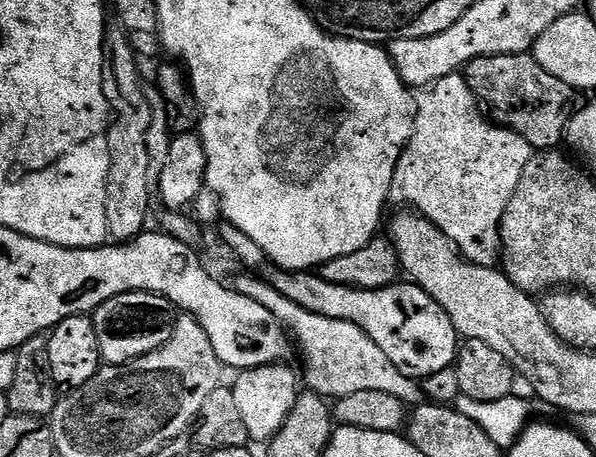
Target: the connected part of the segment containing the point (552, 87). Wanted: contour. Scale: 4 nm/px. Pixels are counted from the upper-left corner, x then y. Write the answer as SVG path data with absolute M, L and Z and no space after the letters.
M522 52L477 58L467 65L465 75L468 86L475 91L476 97L485 105L494 123L502 124L504 128L521 134L521 138L525 138L525 142L529 142L535 150L555 150L560 147L559 143L561 145L564 143L567 124L573 115L573 107L571 108L573 89L565 82L561 82L561 78L553 78L553 74L549 74L549 70L544 70L541 62L537 62L534 55Z

